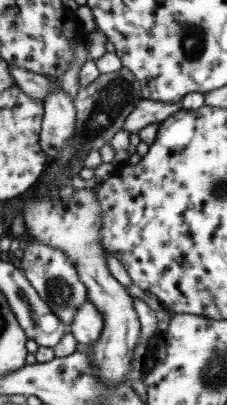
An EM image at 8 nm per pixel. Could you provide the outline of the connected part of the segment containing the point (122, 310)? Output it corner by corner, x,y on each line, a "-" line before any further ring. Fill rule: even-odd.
97,188
75,190
67,204
62,198
53,202
50,199
30,199
24,202
19,198
19,202
26,205
21,216
25,230
28,230
31,238
52,248
59,248
73,260
78,278
87,288
87,298
102,314
102,334
94,344
90,344
91,365
105,383
117,385
128,382
126,373
141,334
141,322
127,287
120,284
108,268
105,248
101,243
100,231
103,222
96,191

